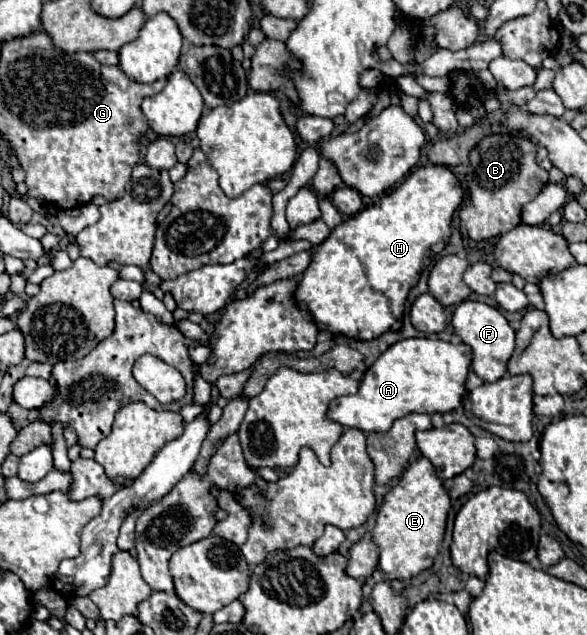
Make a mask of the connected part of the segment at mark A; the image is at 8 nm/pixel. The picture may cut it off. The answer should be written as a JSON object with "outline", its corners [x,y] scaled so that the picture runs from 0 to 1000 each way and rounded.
{"outline":[[[717,531],[687,534],[666,543],[625,584],[618,606],[605,622],[574,625],[560,635],[560,660],[584,672],[605,672],[622,682],[663,679],[670,666],[700,650],[765,650],[789,631],[792,600],[802,584],[806,553],[792,540]]]}

